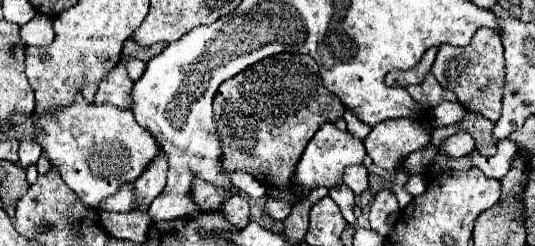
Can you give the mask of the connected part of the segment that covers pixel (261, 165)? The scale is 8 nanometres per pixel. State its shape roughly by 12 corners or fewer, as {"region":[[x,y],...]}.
{"region":[[269,56],[223,82],[223,168],[267,186],[343,102],[311,56]]}

